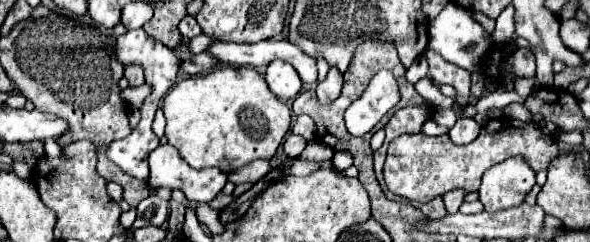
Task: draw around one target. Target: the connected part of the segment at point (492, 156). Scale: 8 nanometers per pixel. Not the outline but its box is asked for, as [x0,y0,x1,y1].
[383,118,559,202]

